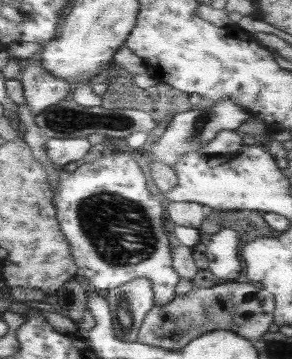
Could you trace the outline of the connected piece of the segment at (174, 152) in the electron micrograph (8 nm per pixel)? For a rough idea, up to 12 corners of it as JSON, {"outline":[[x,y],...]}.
{"outline":[[227,96],[177,113],[143,152],[173,167],[179,157],[236,130],[252,114]]}

